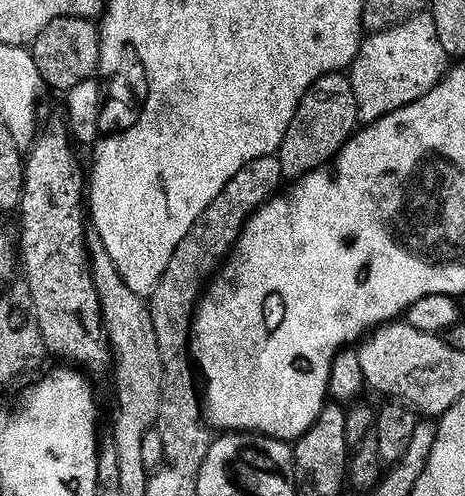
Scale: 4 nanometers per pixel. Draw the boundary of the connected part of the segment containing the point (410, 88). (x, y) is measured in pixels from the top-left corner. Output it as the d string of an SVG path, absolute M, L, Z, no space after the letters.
M416 17L395 28L385 29L383 32L370 34L361 44L353 64L348 72L349 90L352 93L354 118L358 124L369 127L375 125L381 118L385 118L393 111L401 110L403 106L411 104L421 98L429 90L436 88L445 75L443 63L445 52L437 44L436 34L432 28Z

